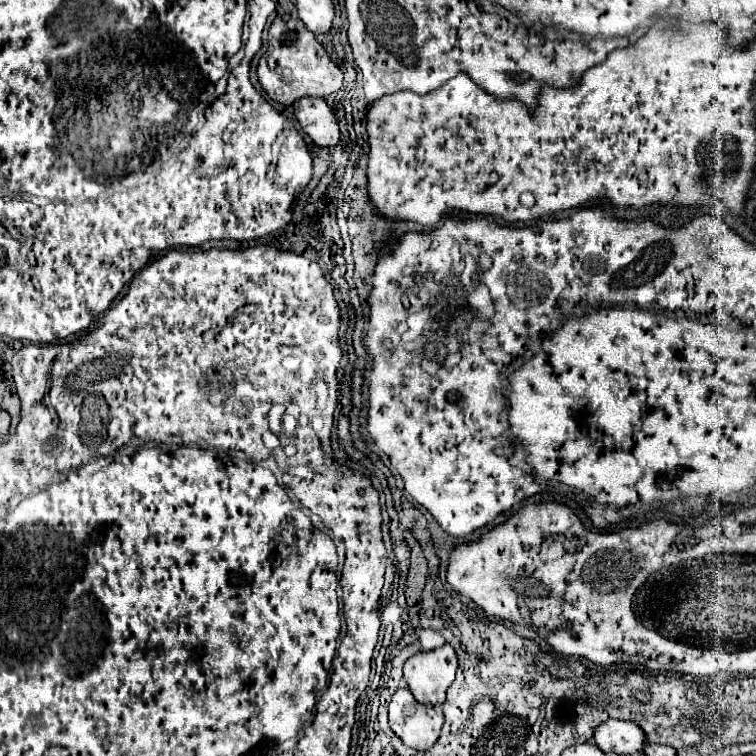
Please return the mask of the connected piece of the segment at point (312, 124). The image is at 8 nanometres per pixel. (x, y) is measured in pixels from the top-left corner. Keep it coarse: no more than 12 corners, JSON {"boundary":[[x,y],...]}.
{"boundary":[[324,97],[294,101],[294,117],[318,147],[340,141],[334,109]]}

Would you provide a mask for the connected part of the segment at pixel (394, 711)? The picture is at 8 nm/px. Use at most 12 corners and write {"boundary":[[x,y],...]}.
{"boundary":[[394,691],[390,729],[412,749],[440,737],[442,711]]}

